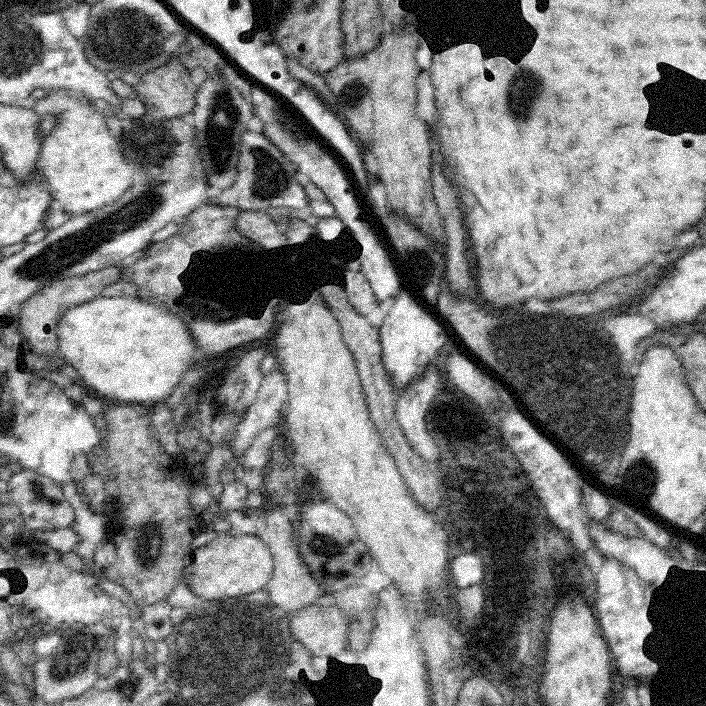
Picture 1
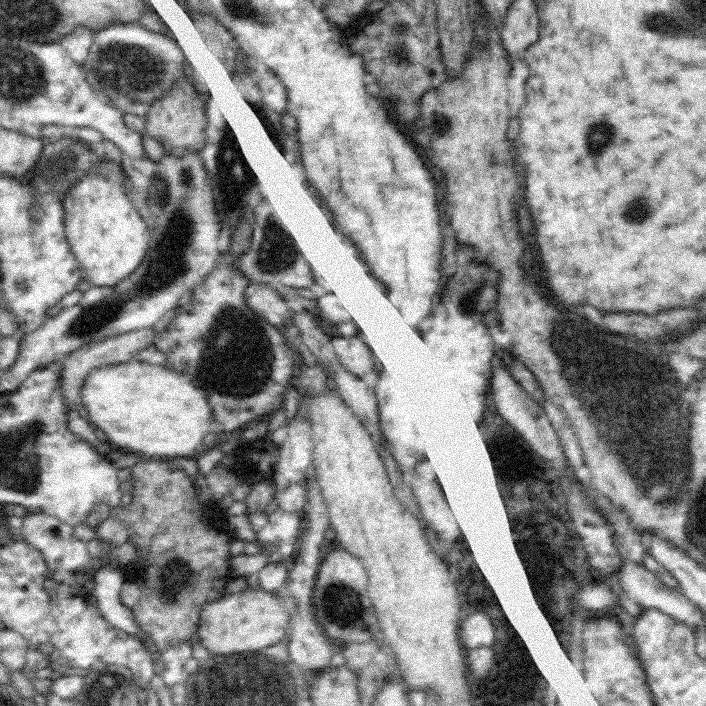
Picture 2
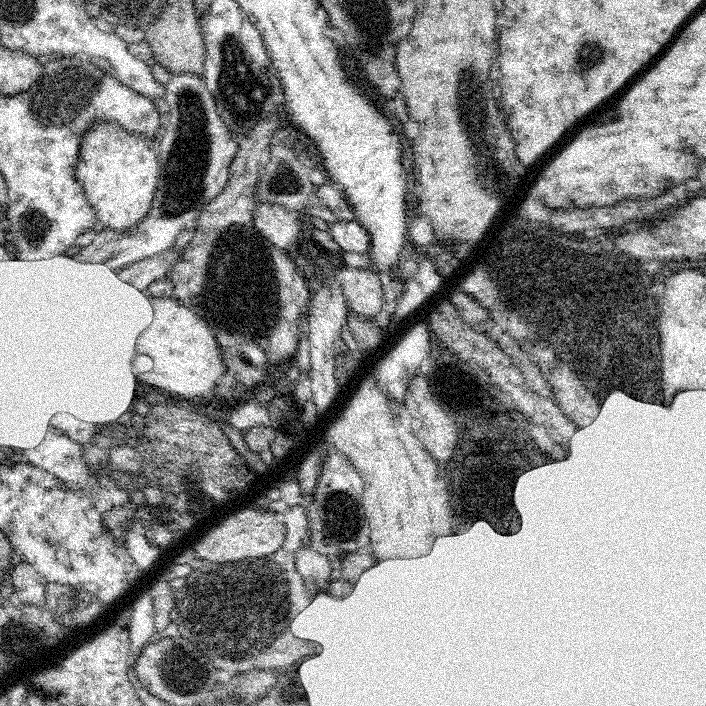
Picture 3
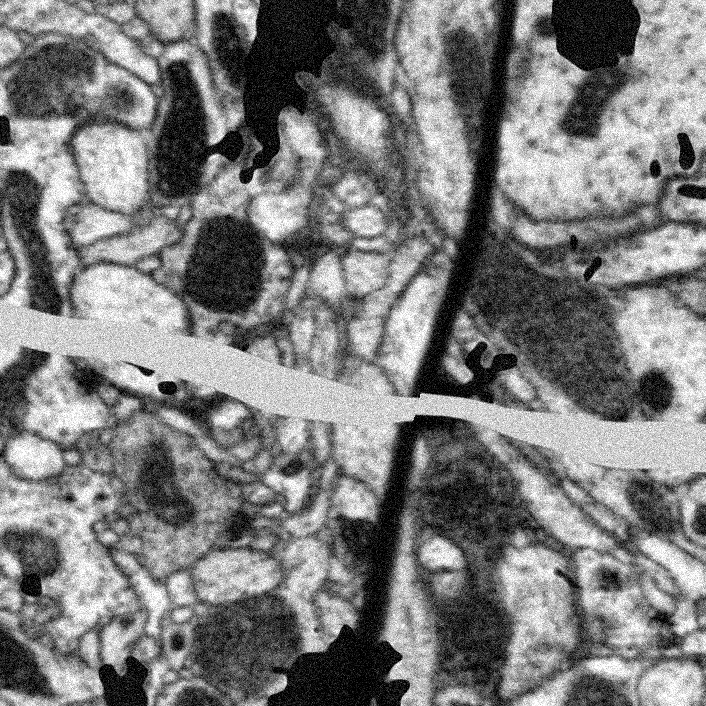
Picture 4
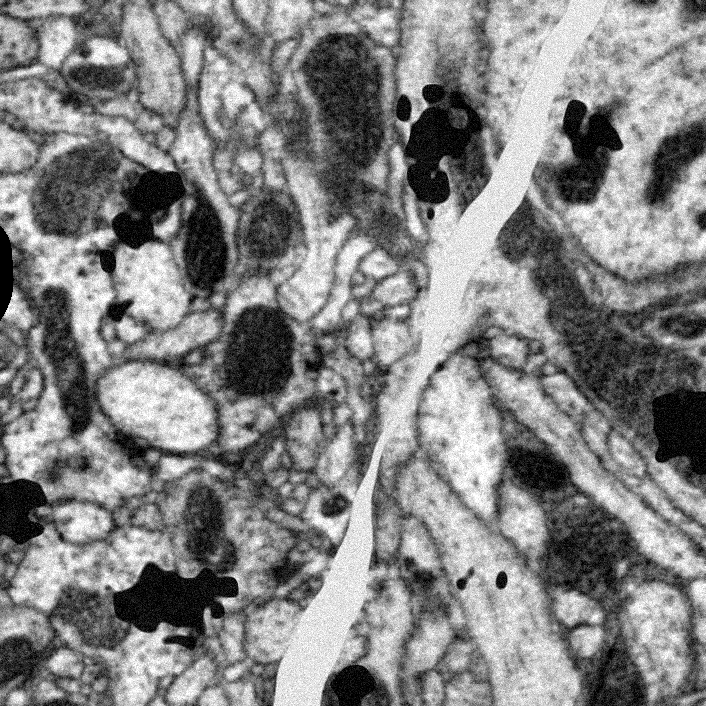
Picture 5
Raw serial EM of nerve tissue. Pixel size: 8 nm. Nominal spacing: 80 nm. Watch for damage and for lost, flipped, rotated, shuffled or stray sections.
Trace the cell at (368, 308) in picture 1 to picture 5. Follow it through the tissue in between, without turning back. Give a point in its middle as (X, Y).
(392, 337)

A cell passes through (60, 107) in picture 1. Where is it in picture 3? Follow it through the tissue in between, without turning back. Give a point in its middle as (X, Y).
(122, 175)

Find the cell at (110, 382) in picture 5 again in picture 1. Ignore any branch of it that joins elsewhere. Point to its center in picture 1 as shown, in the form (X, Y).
(124, 348)

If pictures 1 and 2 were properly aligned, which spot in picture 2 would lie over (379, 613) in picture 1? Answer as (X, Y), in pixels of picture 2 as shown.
(380, 674)

